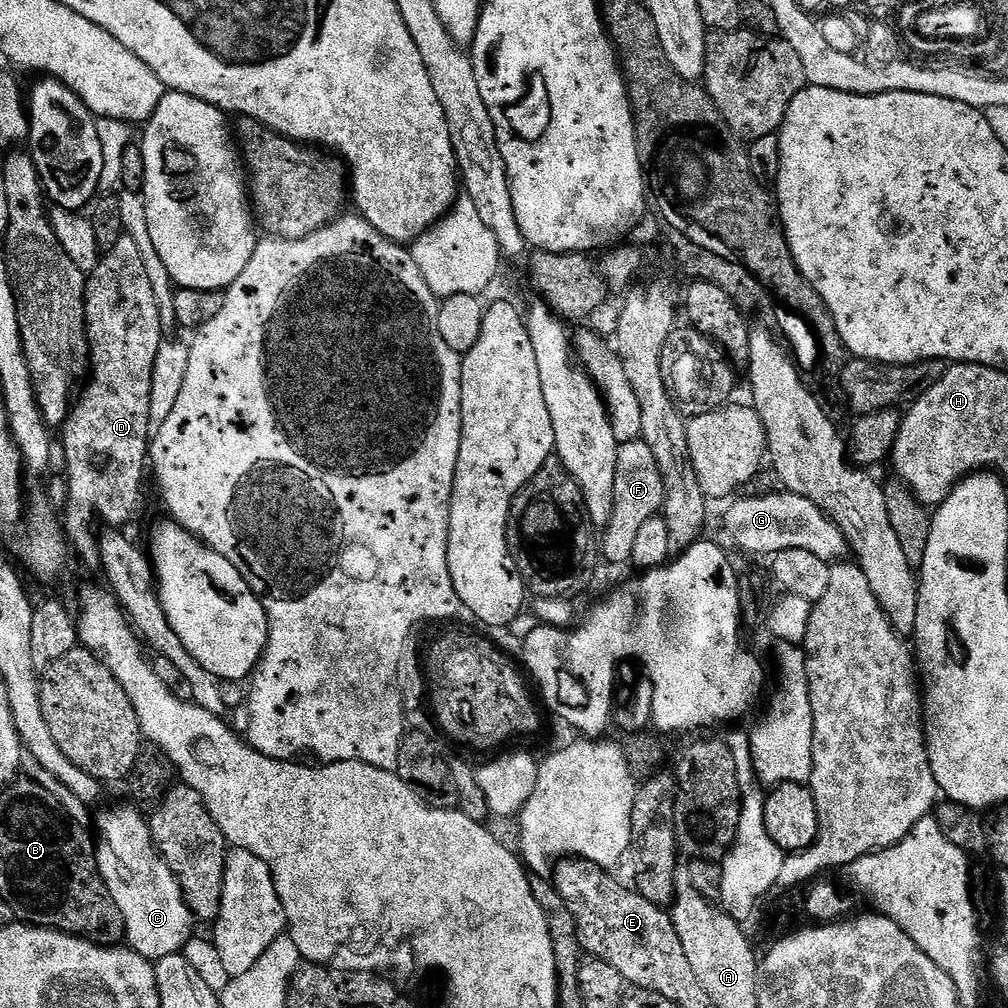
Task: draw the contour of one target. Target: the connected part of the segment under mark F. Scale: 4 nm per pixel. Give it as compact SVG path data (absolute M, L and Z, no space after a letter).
M643 440L619 445L617 452L614 510L605 527L606 534L604 532L602 536L601 553L605 561L622 566L631 559L634 540L641 526L663 509L664 480L653 451Z

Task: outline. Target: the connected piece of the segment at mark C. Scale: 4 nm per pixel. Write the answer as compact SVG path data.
M116 808L97 818L100 840L98 836L95 841L96 865L120 911L127 947L155 962L185 951L192 936L194 917L184 901L178 878L152 845L149 821L132 808Z

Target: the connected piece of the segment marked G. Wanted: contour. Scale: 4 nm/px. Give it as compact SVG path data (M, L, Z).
M787 490L779 491L769 496L733 499L724 516L724 528L729 538L742 551L757 552L766 558L784 550L806 550L827 562L843 561L850 549L838 525L821 508L814 506L814 502Z

